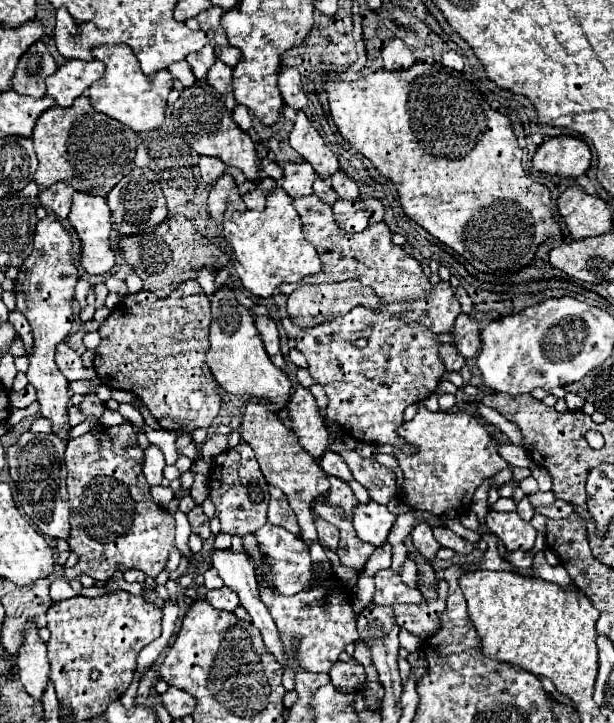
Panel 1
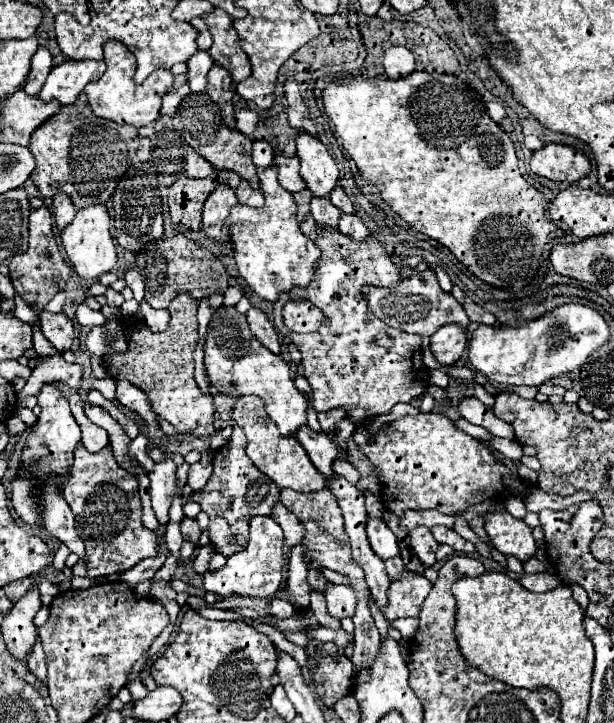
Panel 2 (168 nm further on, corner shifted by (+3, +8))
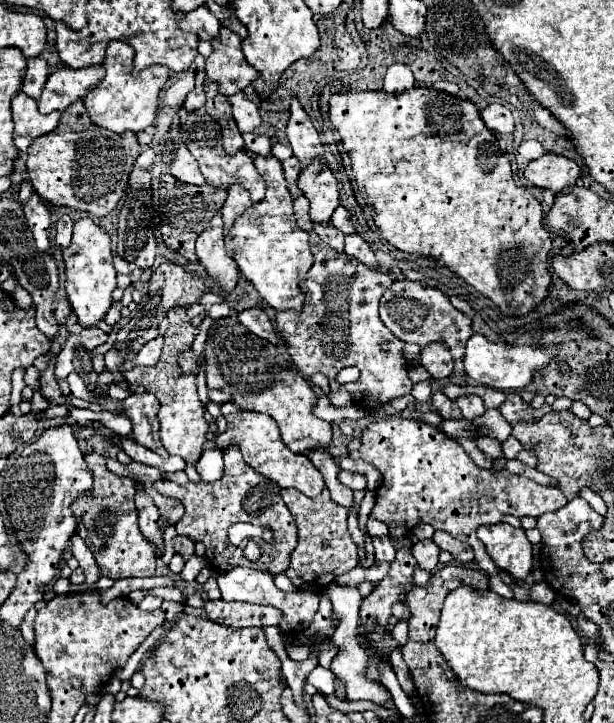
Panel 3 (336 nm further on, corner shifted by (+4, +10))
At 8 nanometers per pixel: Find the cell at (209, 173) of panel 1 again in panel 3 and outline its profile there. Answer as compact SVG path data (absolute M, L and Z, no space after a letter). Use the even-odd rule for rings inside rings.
M181 146L175 154L175 158L171 160L171 170L173 170L171 176L175 176L177 180L181 180L185 184L195 184L195 186L205 184L205 178L199 172L195 158L191 156L191 152L185 146Z

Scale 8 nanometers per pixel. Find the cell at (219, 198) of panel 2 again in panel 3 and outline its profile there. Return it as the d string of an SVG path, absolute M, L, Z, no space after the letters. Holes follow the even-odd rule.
M217 214L209 222L207 230L197 238L197 258L205 268L207 276L211 276L221 290L225 292L235 290L239 270L231 252L225 248L225 242L223 242L221 214Z

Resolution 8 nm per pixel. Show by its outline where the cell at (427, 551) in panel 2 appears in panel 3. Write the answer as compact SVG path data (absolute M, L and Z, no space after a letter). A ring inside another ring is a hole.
M421 540L413 546L413 556L417 560L417 566L421 570L427 570L427 572L433 572L439 564L439 546L435 546L433 540Z

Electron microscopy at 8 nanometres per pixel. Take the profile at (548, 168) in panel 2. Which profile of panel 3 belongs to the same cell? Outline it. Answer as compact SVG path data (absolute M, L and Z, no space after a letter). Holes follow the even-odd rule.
M543 154L541 158L529 162L523 174L533 186L547 188L553 194L561 194L573 190L581 168L569 158L557 154Z

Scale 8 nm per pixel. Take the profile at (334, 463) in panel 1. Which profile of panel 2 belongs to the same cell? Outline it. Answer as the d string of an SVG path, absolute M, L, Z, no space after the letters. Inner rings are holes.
M336 458L334 464L332 464L332 468L334 468L334 472L336 472L338 476L344 476L350 484L356 484L356 482L358 482L358 470L356 470L348 460Z

